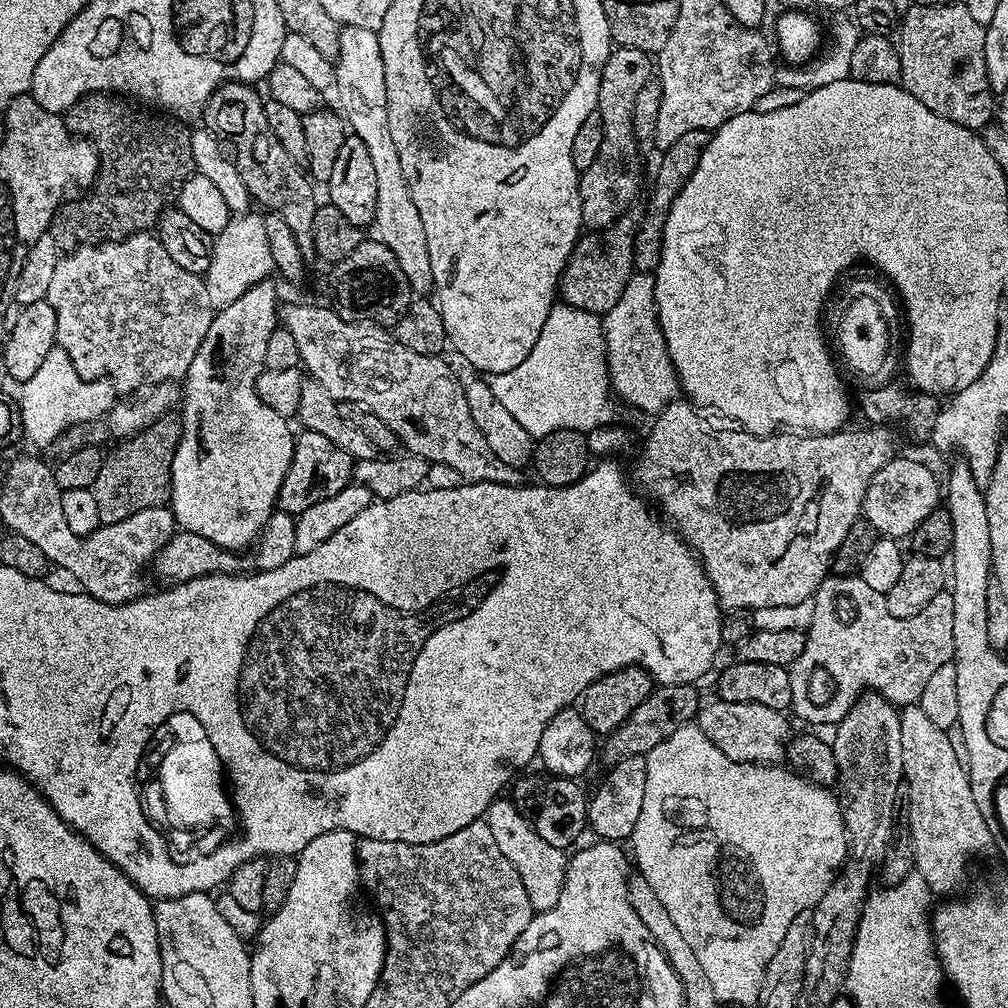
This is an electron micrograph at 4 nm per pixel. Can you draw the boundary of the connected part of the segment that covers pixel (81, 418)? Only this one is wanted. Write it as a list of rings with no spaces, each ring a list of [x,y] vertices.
[[[58,346],[46,354],[34,378],[23,381],[19,388],[18,424],[24,427],[32,444],[54,443],[67,428],[84,424],[95,416],[103,417],[118,400],[118,393],[108,380],[83,380],[66,352]]]

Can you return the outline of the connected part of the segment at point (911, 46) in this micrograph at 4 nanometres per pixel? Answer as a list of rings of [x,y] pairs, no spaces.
[[[922,2],[913,3],[898,20],[900,40],[896,49],[902,62],[900,84],[922,106],[930,106],[934,114],[946,118],[963,128],[980,130],[984,123],[994,116],[994,93],[988,86],[986,78],[986,38],[985,25],[974,22],[970,10],[963,2],[945,2],[942,6],[926,6]]]

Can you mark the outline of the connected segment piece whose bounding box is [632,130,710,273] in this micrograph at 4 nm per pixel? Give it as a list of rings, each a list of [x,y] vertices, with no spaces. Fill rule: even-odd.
[[[690,130],[687,134],[682,134],[674,146],[663,149],[660,165],[656,168],[656,181],[652,184],[652,193],[648,196],[648,205],[643,205],[640,218],[640,229],[634,238],[634,254],[632,262],[637,272],[655,273],[658,262],[660,261],[660,251],[662,250],[662,238],[664,237],[664,227],[666,218],[670,214],[670,206],[674,206],[674,198],[686,186],[690,174],[698,166],[702,154],[706,150],[710,139],[709,130]]]

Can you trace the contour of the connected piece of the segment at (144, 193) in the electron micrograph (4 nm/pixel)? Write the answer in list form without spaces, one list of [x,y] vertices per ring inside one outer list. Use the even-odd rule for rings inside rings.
[[[91,92],[74,102],[74,106],[70,106],[67,112],[63,113],[64,124],[69,132],[92,145],[96,157],[100,159],[100,168],[96,172],[95,180],[85,191],[89,192],[81,200],[65,199],[54,214],[50,235],[61,249],[71,250],[89,242],[118,240],[136,232],[149,231],[160,219],[161,212],[169,207],[171,200],[168,199],[171,196],[173,199],[174,194],[179,193],[181,186],[193,171],[192,132],[184,129],[187,127],[183,123],[167,115],[151,116],[150,113],[143,112],[148,110],[135,106],[140,107],[116,94]]]

